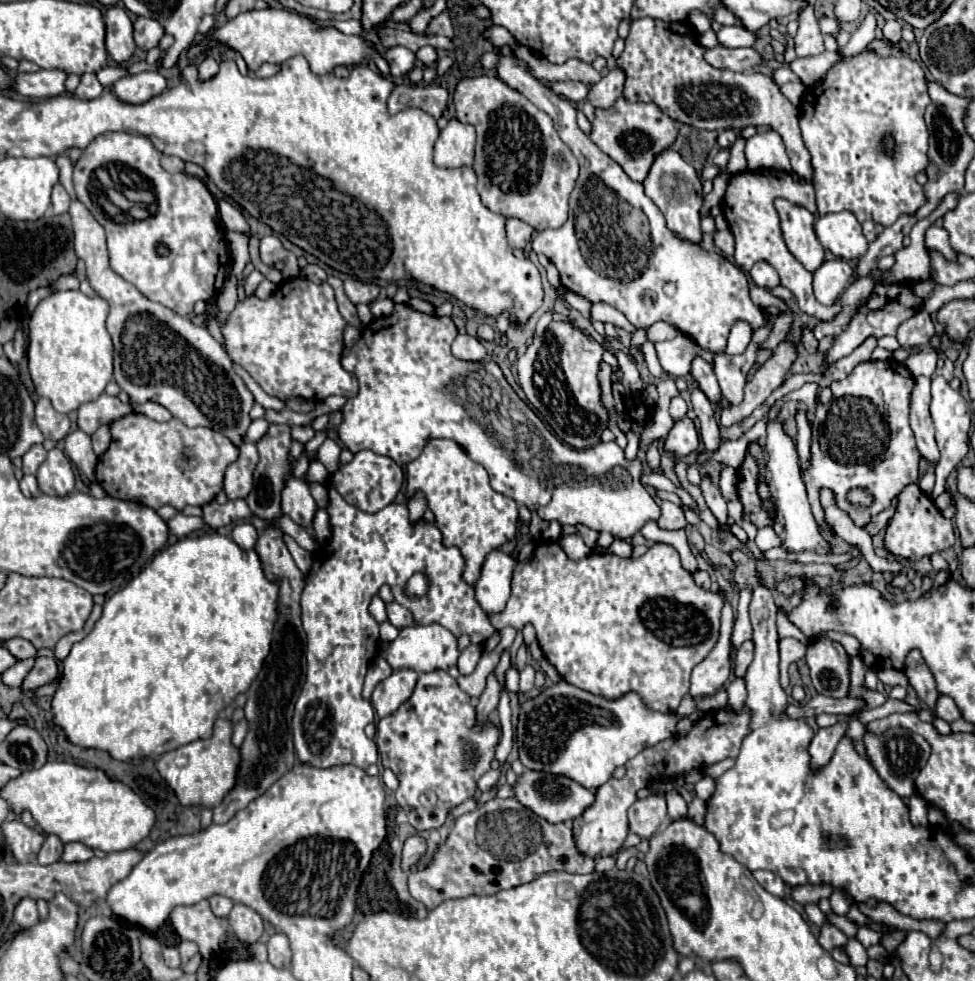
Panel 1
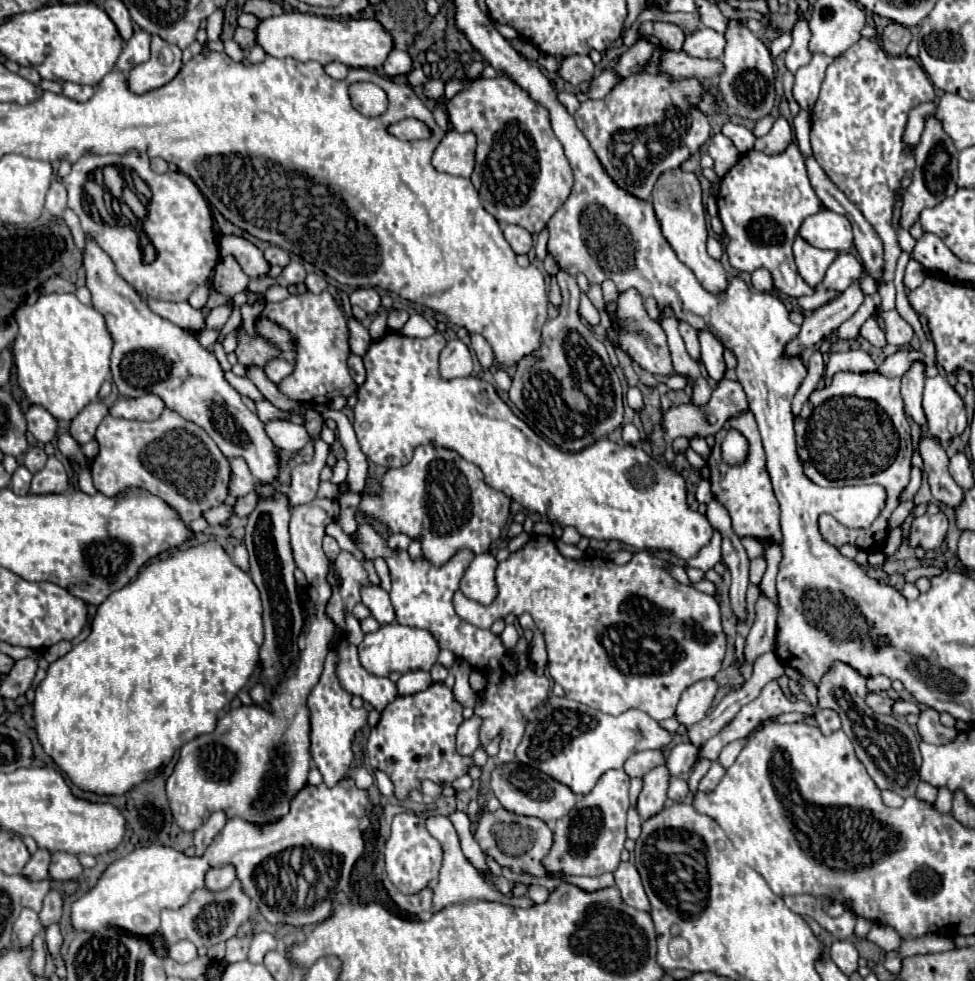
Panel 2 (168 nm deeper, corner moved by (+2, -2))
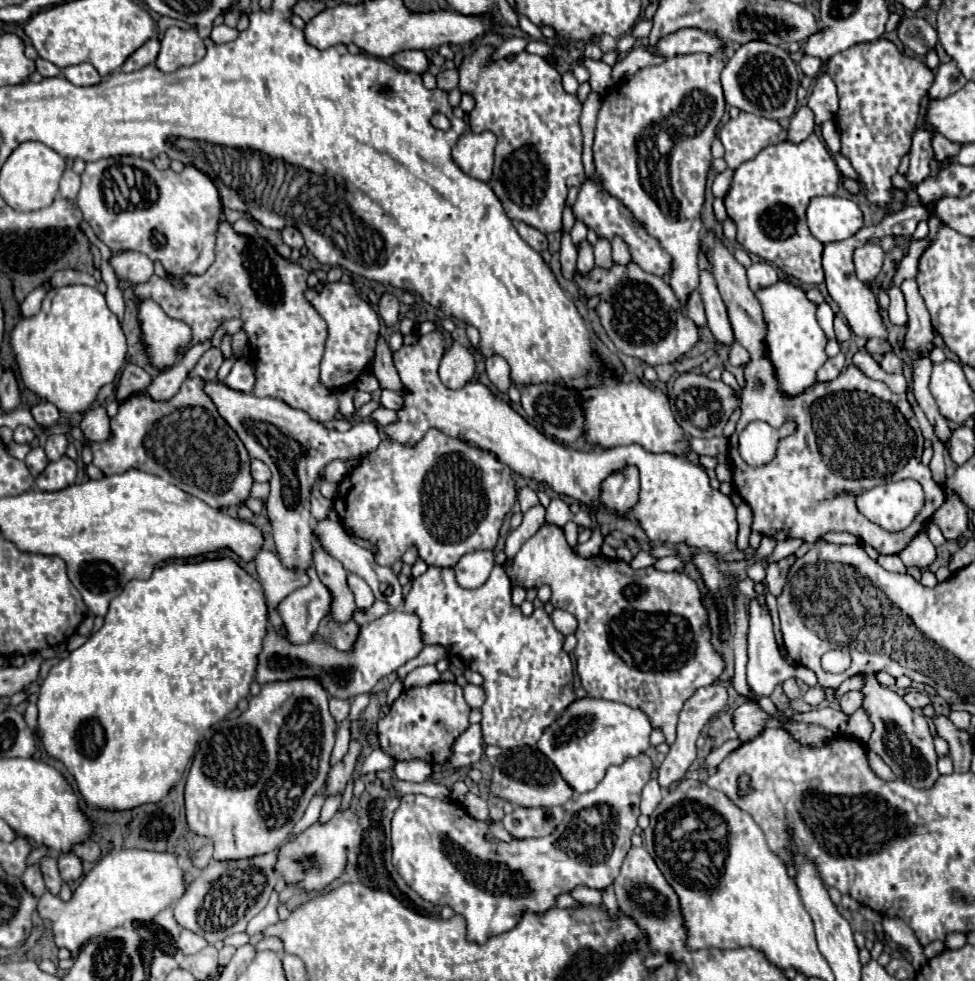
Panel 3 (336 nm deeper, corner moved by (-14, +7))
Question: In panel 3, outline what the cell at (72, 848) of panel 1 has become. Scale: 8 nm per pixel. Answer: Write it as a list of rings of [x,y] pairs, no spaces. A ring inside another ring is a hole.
[[[66,853],[58,859],[58,871],[60,871],[60,877],[66,881],[66,883],[72,883],[72,881],[78,881],[82,875],[84,875],[84,867],[82,867],[82,861],[80,857],[76,857],[74,853]]]

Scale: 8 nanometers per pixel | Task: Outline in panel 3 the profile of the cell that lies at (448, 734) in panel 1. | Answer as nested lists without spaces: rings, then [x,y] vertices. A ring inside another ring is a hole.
[[[432,683],[426,687],[404,689],[392,703],[390,713],[378,721],[378,739],[382,751],[392,755],[396,761],[420,759],[426,763],[440,763],[452,753],[452,741],[468,729],[470,707],[462,697],[458,683]]]

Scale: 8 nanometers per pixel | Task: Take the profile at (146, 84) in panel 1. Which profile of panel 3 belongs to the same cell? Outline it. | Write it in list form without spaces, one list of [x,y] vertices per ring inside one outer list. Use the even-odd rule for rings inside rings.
[[[170,27],[160,43],[156,67],[164,73],[170,73],[184,65],[194,65],[204,55],[206,55],[206,47],[196,29],[184,31],[180,27]]]

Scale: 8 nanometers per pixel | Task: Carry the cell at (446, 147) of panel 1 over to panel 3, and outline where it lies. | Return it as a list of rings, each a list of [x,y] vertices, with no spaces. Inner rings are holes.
[[[490,131],[484,133],[464,133],[456,147],[452,149],[454,163],[470,177],[488,181],[492,177],[494,165],[494,147],[496,135]]]

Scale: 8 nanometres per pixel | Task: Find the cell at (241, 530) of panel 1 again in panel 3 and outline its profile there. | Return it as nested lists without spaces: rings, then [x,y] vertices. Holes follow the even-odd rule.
[[[260,551],[256,555],[254,563],[258,569],[258,579],[264,587],[266,601],[268,601],[270,623],[274,629],[282,631],[282,619],[276,613],[276,605],[286,595],[296,591],[298,587],[307,585],[310,578],[305,573],[288,573],[288,569],[284,569],[284,565],[280,565],[280,559],[276,557],[276,553],[270,553],[270,551]]]

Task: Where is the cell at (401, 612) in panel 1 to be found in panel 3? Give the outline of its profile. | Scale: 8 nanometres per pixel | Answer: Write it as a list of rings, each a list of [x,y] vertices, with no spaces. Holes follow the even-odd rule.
[[[322,519],[322,521],[318,521],[318,523],[314,525],[312,531],[314,531],[318,543],[322,545],[322,549],[324,549],[330,557],[334,557],[336,561],[340,561],[346,571],[360,575],[360,577],[370,585],[370,589],[374,591],[374,597],[376,597],[376,599],[382,599],[382,601],[390,603],[394,609],[402,603],[402,585],[398,583],[398,577],[392,573],[392,569],[378,565],[378,563],[374,561],[374,555],[372,555],[368,549],[356,545],[356,543],[348,537],[348,533],[344,533],[344,527],[340,525],[340,521]]]

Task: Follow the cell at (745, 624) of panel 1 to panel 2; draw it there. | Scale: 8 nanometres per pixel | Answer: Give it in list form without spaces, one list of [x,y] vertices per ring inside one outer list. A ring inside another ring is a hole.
[[[756,558],[750,562],[750,582],[754,586],[758,586],[762,574],[764,574],[764,568],[766,568],[766,560],[764,558]]]

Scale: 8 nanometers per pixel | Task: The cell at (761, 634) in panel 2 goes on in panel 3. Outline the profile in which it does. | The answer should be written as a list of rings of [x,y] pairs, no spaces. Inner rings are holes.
[[[788,555],[780,561],[772,561],[768,563],[768,575],[766,575],[766,581],[768,581],[768,587],[772,591],[772,595],[780,595],[782,593],[782,587],[786,585],[786,575],[788,575],[788,569],[792,567],[792,563],[796,561],[794,555]]]

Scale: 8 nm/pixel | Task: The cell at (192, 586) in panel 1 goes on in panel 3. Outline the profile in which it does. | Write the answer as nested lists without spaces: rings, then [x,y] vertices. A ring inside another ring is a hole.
[[[206,559],[200,563],[192,561],[172,561],[164,567],[154,569],[148,581],[134,579],[130,581],[124,591],[110,601],[110,609],[106,613],[104,625],[76,651],[72,651],[66,659],[56,663],[48,677],[40,685],[38,693],[38,729],[42,737],[42,745],[52,759],[64,763],[64,767],[74,775],[80,795],[84,797],[86,805],[92,809],[102,811],[128,811],[146,803],[158,803],[168,795],[168,791],[182,779],[188,761],[196,753],[196,743],[202,735],[220,719],[224,719],[230,711],[236,709],[238,701],[244,699],[250,691],[250,683],[254,681],[256,673],[256,657],[262,649],[262,639],[268,625],[268,607],[262,585],[252,579],[240,565],[232,559]]]

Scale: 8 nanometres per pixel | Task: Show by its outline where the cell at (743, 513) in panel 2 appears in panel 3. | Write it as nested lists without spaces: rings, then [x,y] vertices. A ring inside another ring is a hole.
[[[706,233],[702,235],[700,245],[708,251],[708,259],[712,263],[712,273],[716,277],[718,283],[718,291],[726,303],[728,309],[728,319],[734,331],[734,339],[750,353],[750,361],[744,367],[744,379],[746,385],[742,387],[742,415],[740,421],[736,425],[736,433],[730,437],[728,441],[728,449],[730,449],[730,467],[732,467],[732,475],[734,475],[734,489],[738,489],[740,497],[752,507],[754,513],[754,523],[752,529],[774,537],[778,541],[782,539],[790,539],[790,537],[800,537],[808,543],[814,543],[816,539],[820,539],[824,533],[828,531],[836,531],[836,533],[852,533],[856,535],[862,543],[872,545],[880,555],[898,555],[932,519],[934,511],[946,501],[946,493],[944,487],[940,483],[936,483],[932,479],[932,473],[926,465],[922,465],[920,461],[920,451],[924,447],[924,437],[922,431],[918,427],[918,421],[910,409],[910,403],[906,399],[906,395],[896,395],[888,389],[888,385],[884,381],[874,381],[868,379],[858,367],[850,365],[846,371],[842,371],[834,381],[830,383],[814,383],[810,389],[802,391],[796,397],[786,397],[780,391],[780,385],[776,381],[774,375],[774,367],[768,359],[768,347],[766,347],[766,321],[762,317],[762,307],[756,299],[756,295],[748,289],[748,279],[746,279],[746,269],[730,255],[730,251],[712,235]],[[762,379],[762,387],[756,389],[754,381]],[[750,421],[766,421],[774,427],[780,427],[780,423],[792,421],[796,425],[794,433],[788,435],[786,439],[782,439],[776,457],[762,467],[750,467],[738,453],[738,435],[740,431],[750,423]],[[902,479],[916,479],[924,493],[926,493],[926,507],[920,513],[920,517],[916,517],[916,521],[904,529],[904,533],[884,533],[884,529],[880,529],[878,525],[874,525],[872,521],[868,521],[856,507],[856,493],[872,489],[876,485],[884,485],[884,483],[892,483],[892,481],[902,481]]]

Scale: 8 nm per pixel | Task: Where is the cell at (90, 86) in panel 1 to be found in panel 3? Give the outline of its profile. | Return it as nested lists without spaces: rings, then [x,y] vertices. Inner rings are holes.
[[[80,63],[80,65],[70,65],[62,69],[64,77],[74,83],[74,85],[96,85],[102,81],[102,77],[98,75],[98,71],[88,65],[88,63]]]

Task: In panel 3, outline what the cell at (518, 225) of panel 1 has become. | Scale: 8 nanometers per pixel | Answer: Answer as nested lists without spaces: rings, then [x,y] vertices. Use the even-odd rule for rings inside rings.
[[[514,221],[514,227],[518,231],[518,235],[538,253],[542,253],[546,247],[548,247],[548,241],[546,241],[546,235],[540,233],[538,229],[532,229],[530,225],[524,225],[522,221]]]

